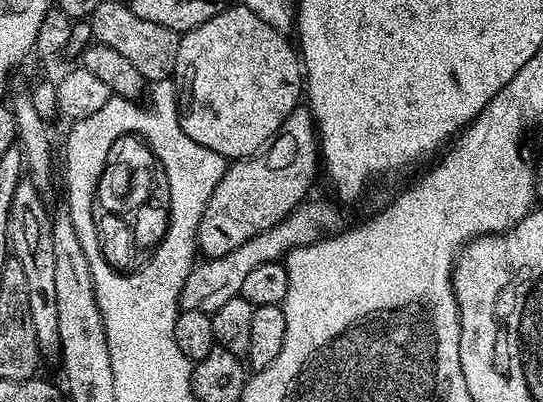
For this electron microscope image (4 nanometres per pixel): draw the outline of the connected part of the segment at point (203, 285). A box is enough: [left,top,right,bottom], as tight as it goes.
[178,201,338,314]

